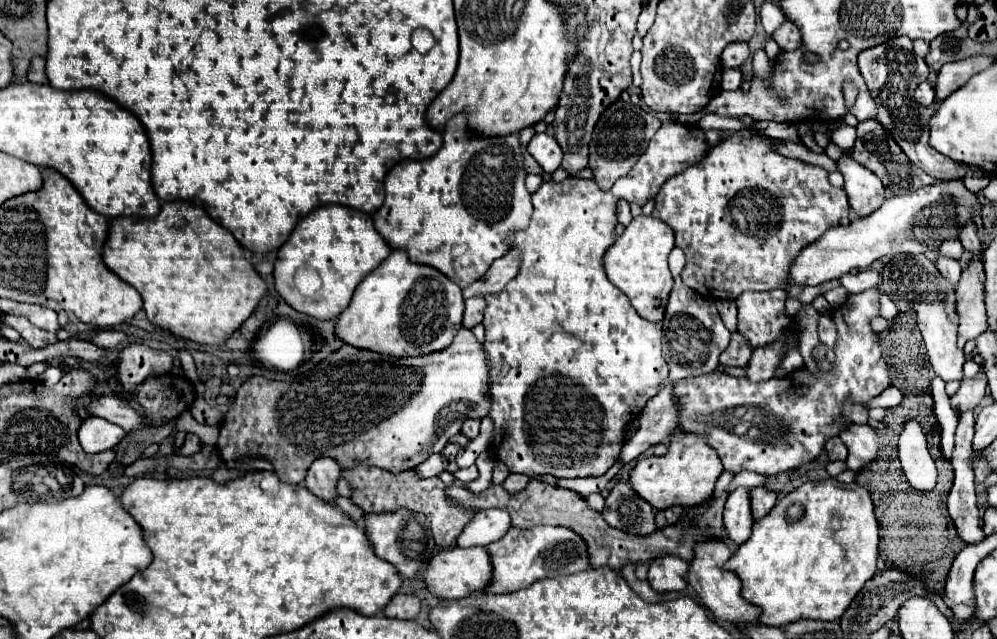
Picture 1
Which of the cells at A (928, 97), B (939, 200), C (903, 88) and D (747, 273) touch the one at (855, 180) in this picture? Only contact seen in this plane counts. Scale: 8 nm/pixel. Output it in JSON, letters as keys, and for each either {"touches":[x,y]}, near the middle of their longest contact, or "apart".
{"A":"apart","B":{"touches":[874,211]},"C":"apart","D":{"touches":[847,197]}}

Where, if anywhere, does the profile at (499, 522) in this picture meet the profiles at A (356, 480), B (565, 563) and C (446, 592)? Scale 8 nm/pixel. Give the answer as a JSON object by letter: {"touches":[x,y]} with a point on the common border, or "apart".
{"A":{"touches":[464,527]},"B":{"touches":[499,538]},"C":{"touches":[470,546]}}

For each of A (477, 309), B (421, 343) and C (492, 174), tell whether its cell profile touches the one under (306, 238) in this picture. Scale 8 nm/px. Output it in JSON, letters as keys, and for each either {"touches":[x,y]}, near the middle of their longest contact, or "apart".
{"A":"apart","B":{"touches":[361,282]},"C":{"touches":[380,233]}}

